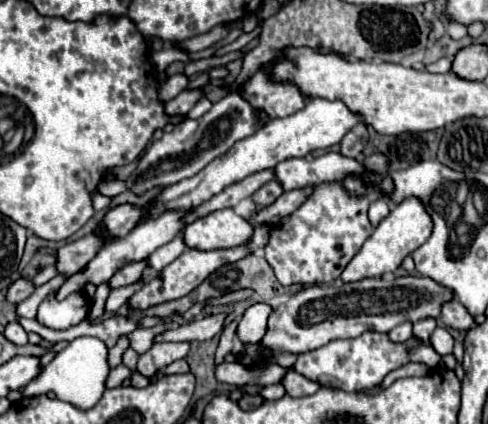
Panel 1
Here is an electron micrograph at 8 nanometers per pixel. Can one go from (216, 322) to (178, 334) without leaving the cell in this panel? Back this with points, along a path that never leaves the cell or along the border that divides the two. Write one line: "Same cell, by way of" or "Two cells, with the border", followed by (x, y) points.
Same cell, by way of (197, 326)

